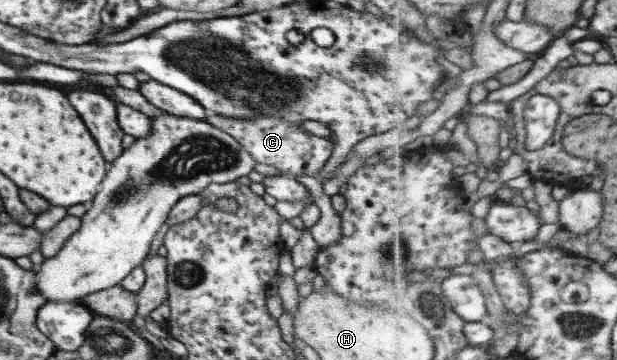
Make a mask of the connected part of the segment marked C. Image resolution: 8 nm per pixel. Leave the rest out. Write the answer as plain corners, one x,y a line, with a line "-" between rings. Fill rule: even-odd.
208,113
204,121
231,136
253,161
273,165
275,169
285,174
315,177
333,151
333,142
327,137
313,136
301,128
301,123
296,124
285,119
259,115
257,119
253,117
250,120
238,120

